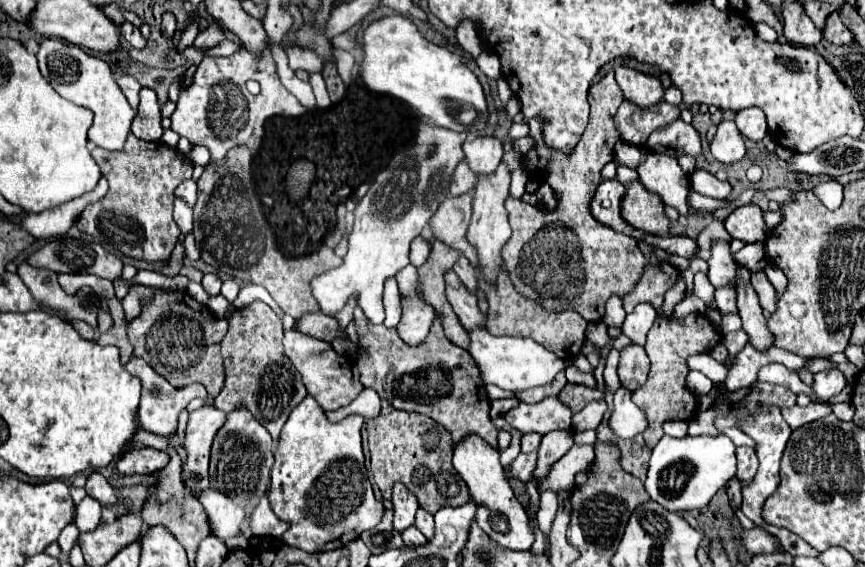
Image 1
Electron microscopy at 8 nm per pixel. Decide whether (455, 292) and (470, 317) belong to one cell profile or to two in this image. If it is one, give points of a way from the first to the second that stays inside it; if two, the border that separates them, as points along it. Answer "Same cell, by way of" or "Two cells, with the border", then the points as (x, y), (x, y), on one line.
Same cell, by way of (469, 313)

